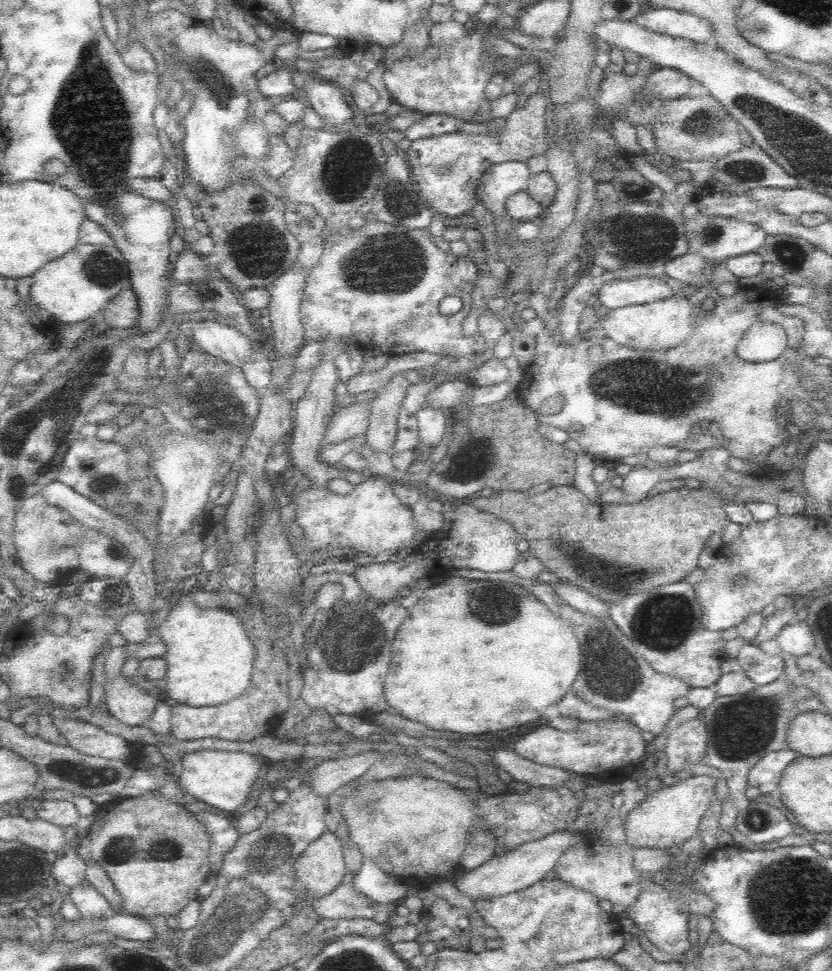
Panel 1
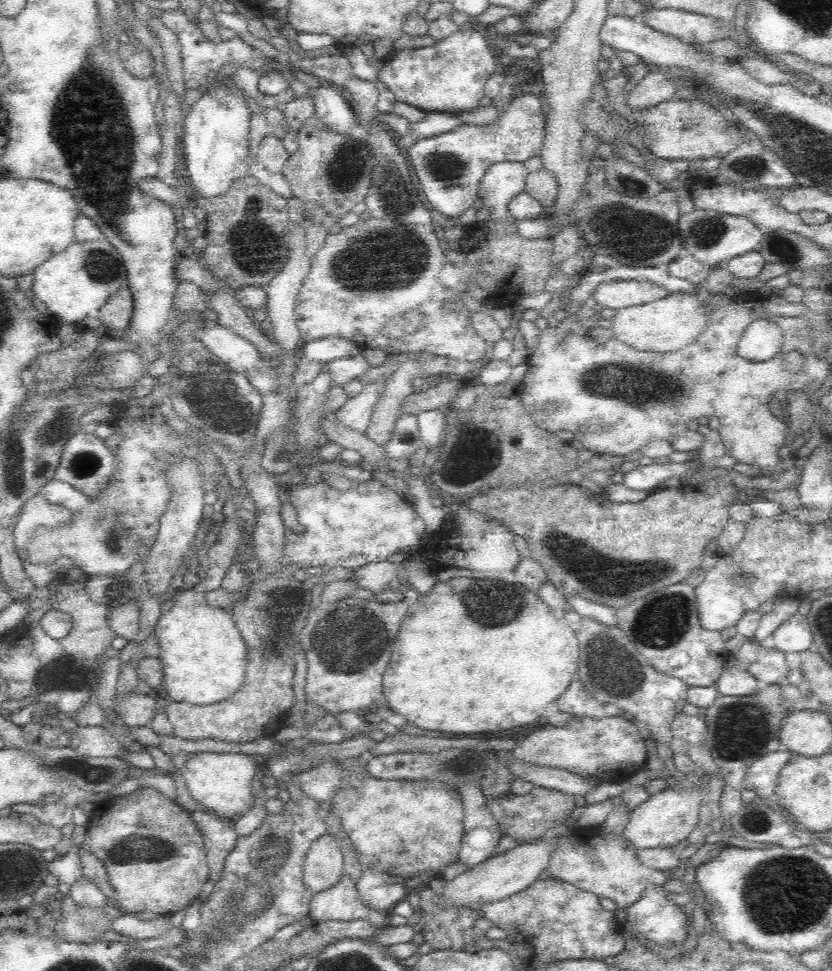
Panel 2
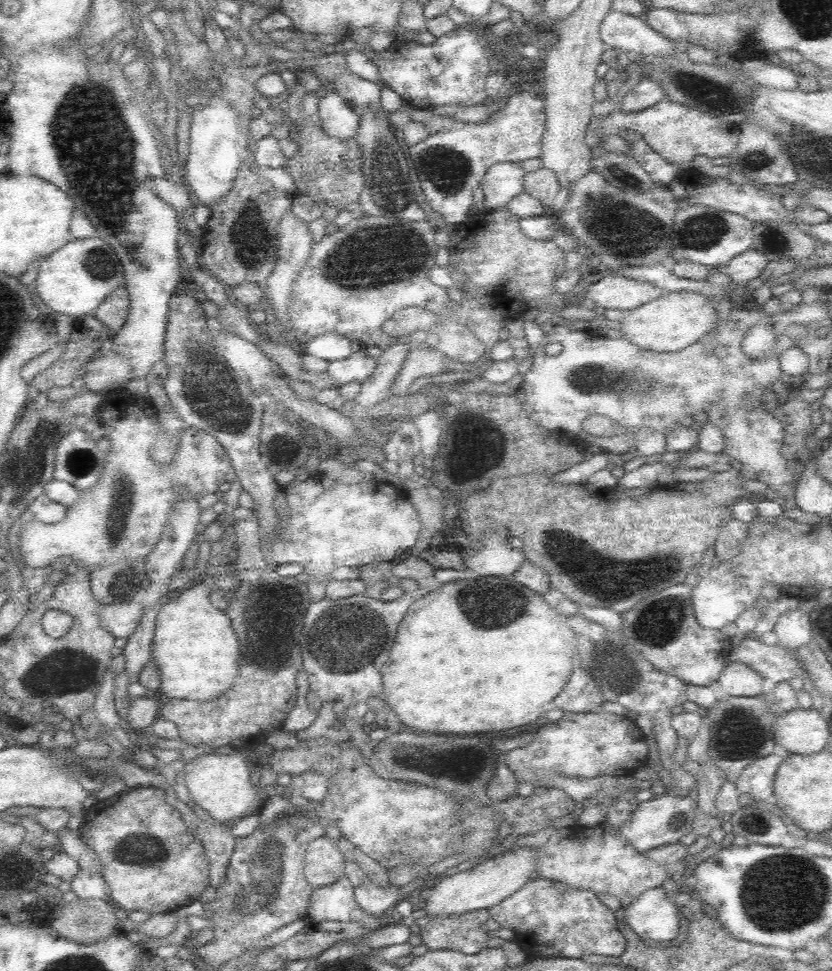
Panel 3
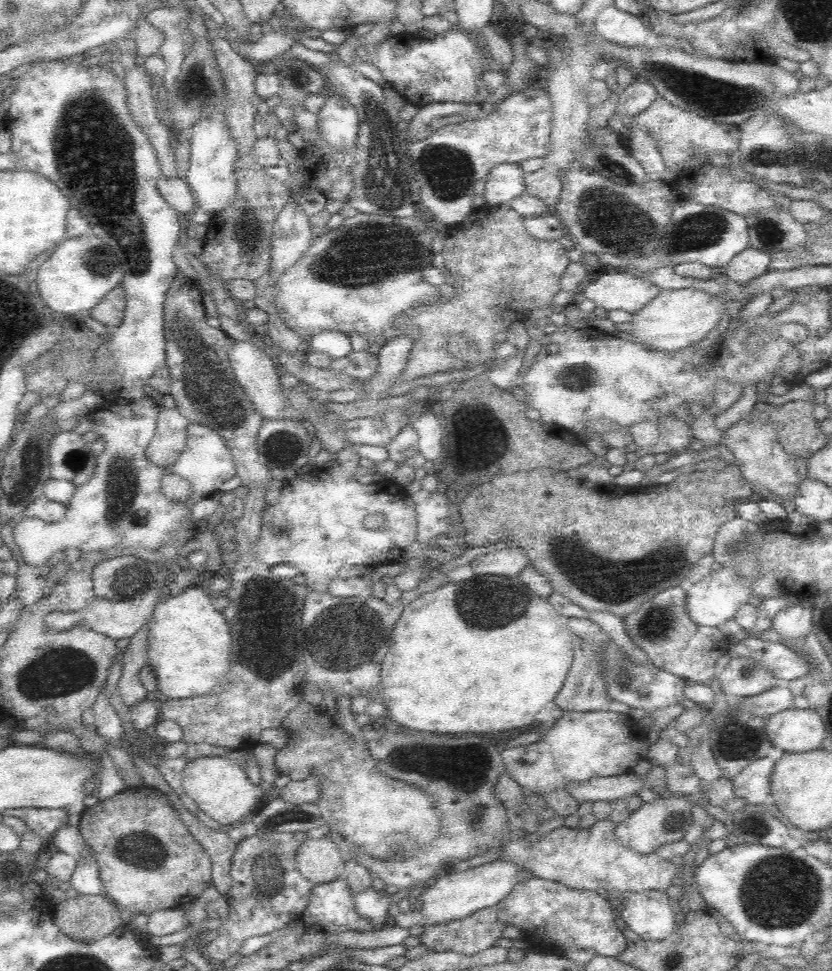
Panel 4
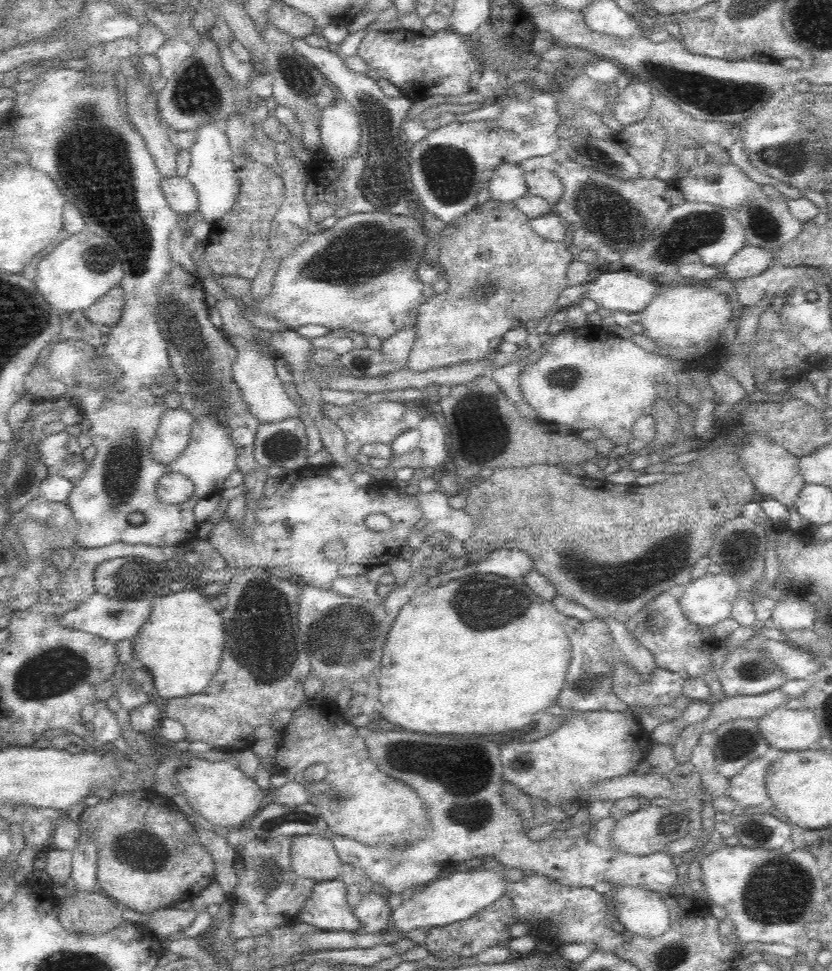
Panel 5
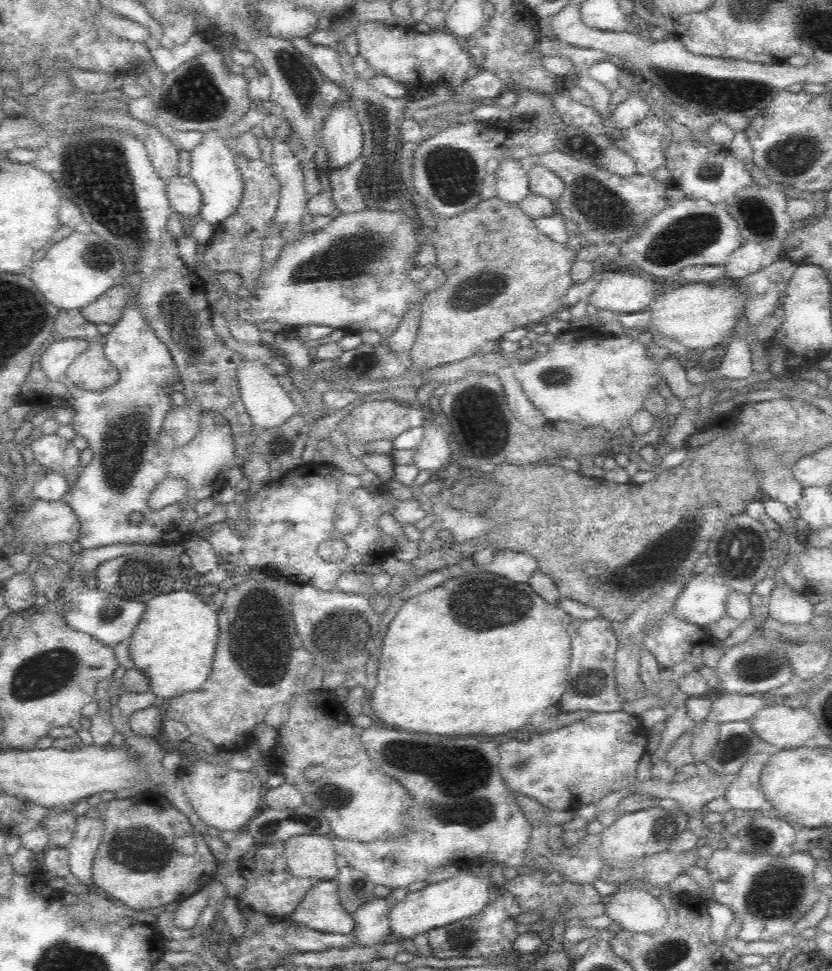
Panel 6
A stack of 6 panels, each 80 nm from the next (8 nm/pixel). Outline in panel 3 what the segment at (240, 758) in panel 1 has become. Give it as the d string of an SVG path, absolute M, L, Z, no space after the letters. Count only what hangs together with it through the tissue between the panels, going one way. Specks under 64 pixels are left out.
M237 752L232 756L222 754L204 754L185 763L181 774L182 782L188 787L189 799L194 805L204 808L215 823L232 824L236 819L258 813L266 798L261 787L251 784L248 762Z

